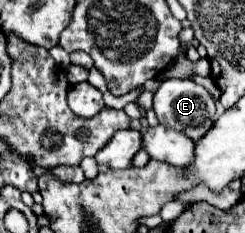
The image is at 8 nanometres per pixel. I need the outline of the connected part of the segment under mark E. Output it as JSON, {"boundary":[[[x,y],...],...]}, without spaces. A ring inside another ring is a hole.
{"boundary":[[[168,79],[168,81],[162,81],[160,89],[154,95],[154,111],[156,111],[162,125],[184,131],[190,139],[198,141],[212,127],[216,107],[214,107],[214,99],[208,95],[208,91],[202,85],[198,85],[194,81]]]}

